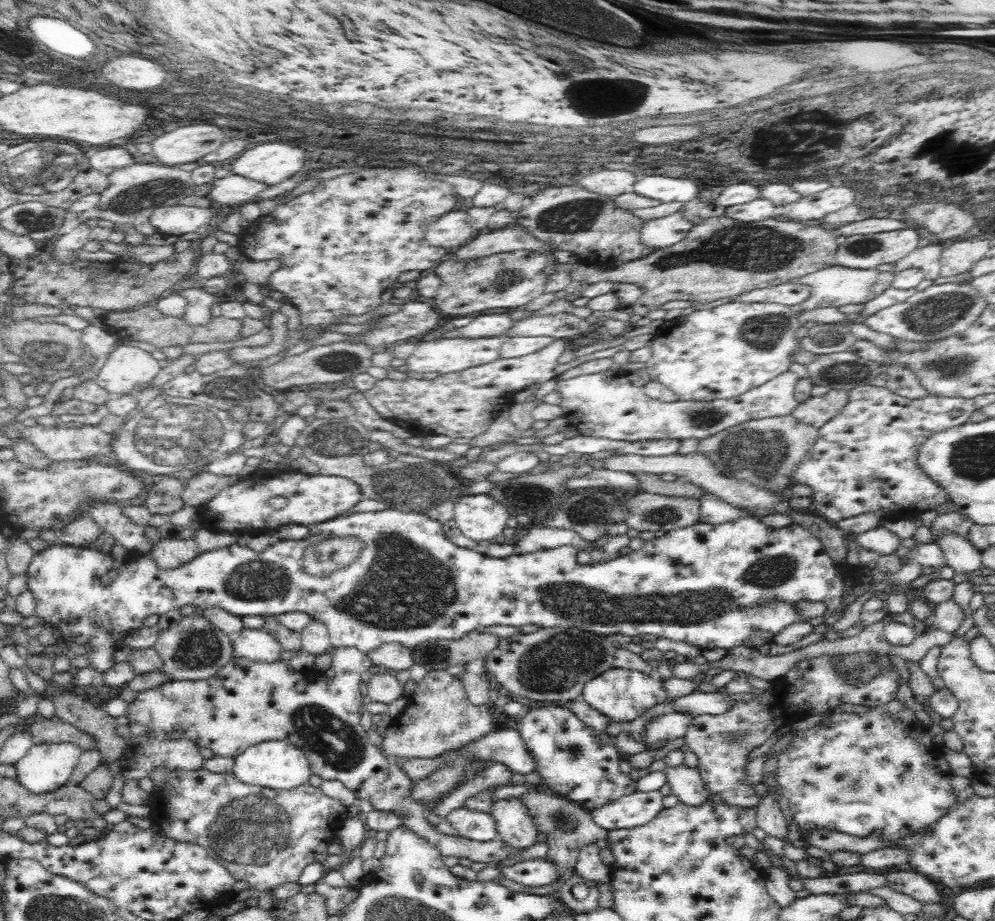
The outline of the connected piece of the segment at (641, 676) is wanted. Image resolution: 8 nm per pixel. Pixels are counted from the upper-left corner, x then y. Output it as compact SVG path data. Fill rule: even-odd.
M614 666L600 676L588 680L583 686L581 698L588 707L604 715L612 723L632 722L650 710L652 706L666 702L667 691L663 681L663 679L656 679L640 671Z

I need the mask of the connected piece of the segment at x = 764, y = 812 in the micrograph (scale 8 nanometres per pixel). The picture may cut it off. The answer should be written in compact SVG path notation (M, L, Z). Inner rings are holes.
M766 794L760 797L756 810L757 826L766 832L767 836L778 839L788 839L788 827L782 809L773 797L774 794Z

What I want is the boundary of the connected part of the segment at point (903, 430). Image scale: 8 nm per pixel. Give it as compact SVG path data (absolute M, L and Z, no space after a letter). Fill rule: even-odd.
M864 384L849 391L848 406L818 429L818 436L800 460L792 474L793 484L804 484L812 489L812 502L824 520L839 522L860 514L872 512L882 520L913 520L925 512L937 510L949 500L944 489L939 488L920 468L917 461L920 444L928 436L948 430L952 426L966 424L977 408L973 399L950 398L940 395L926 395L911 399L898 396L888 388ZM950 410L962 410L960 418L950 418Z

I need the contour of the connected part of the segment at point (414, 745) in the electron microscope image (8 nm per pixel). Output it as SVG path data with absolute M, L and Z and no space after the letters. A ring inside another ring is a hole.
M444 670L430 671L421 681L416 683L410 696L410 703L404 713L391 722L382 742L382 752L388 761L396 763L406 758L437 758L438 756L458 751L477 739L484 738L493 730L494 716L491 704L476 706L470 703L462 681Z

